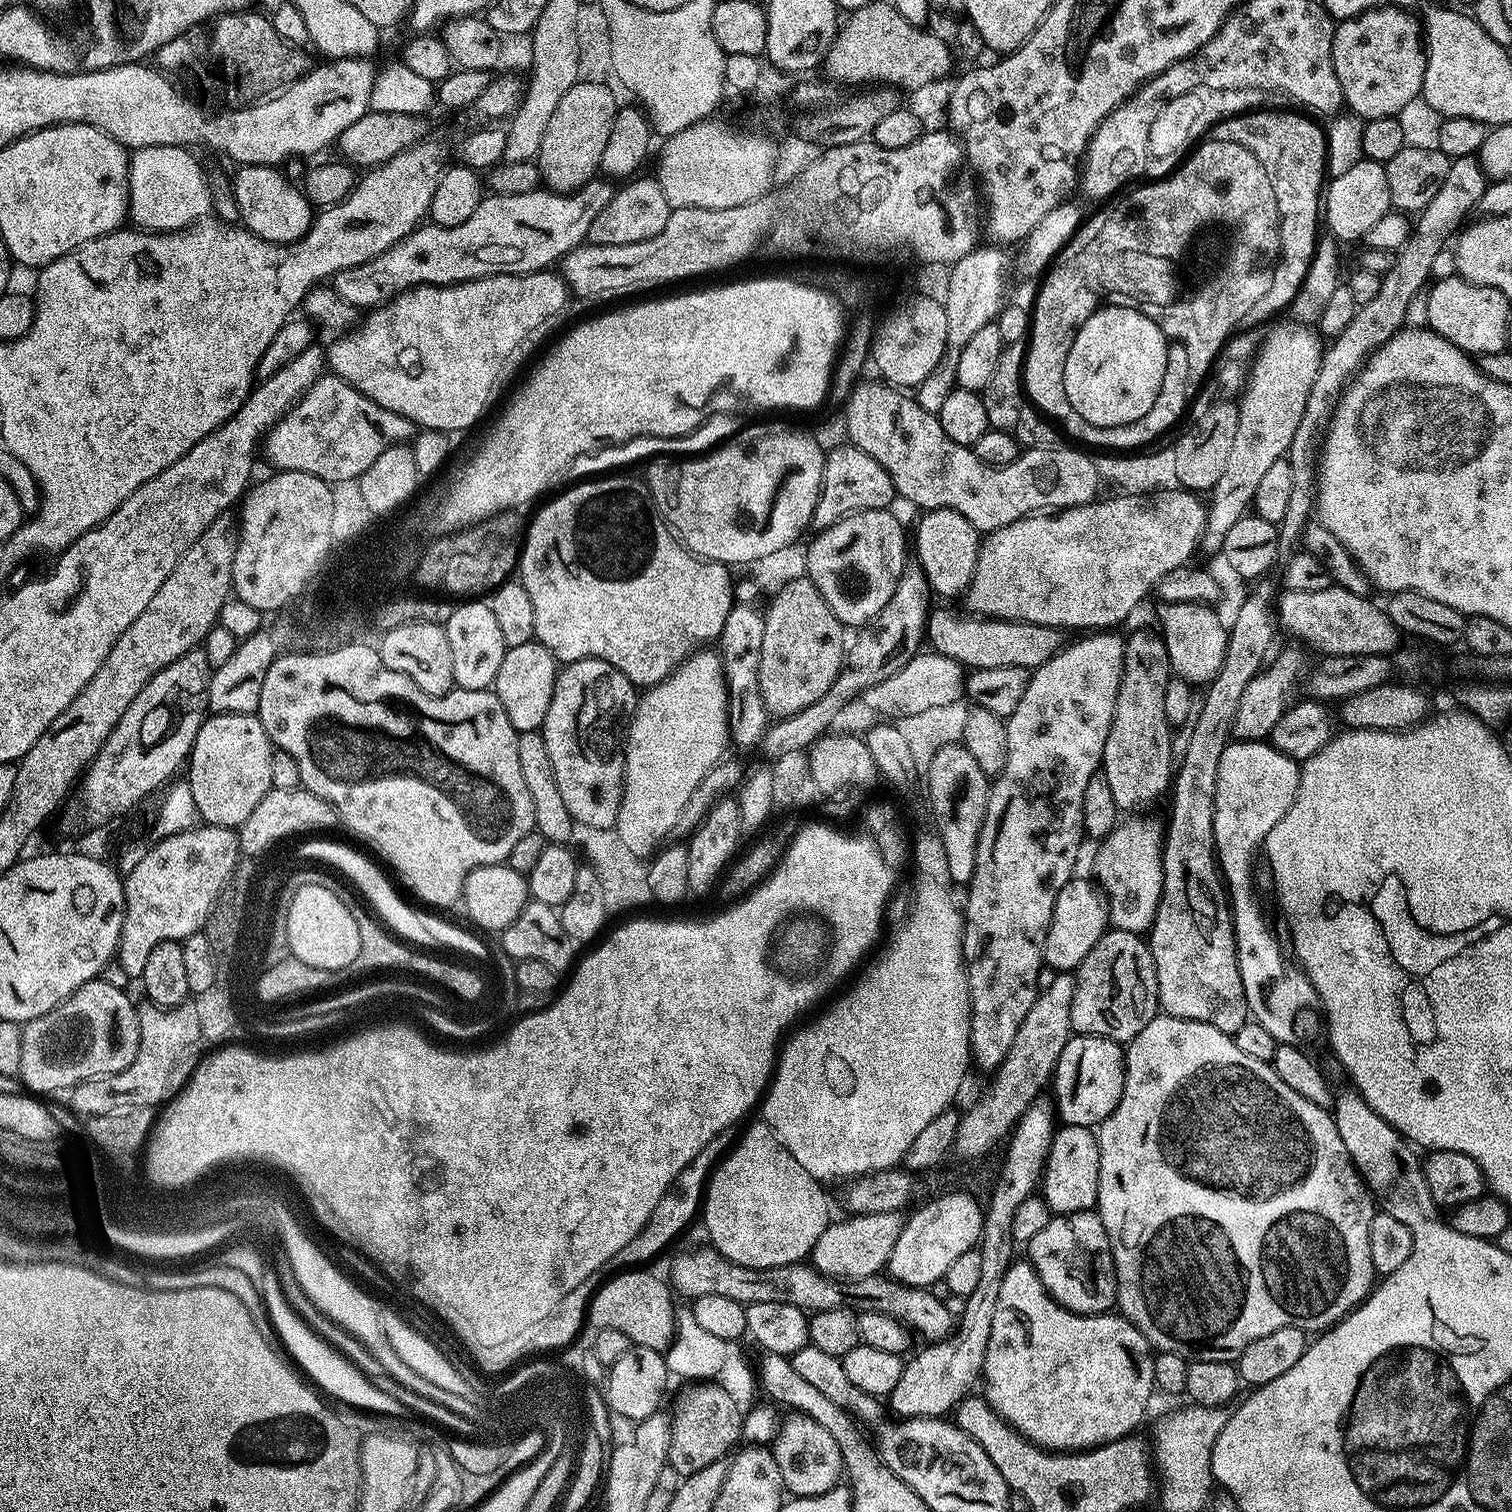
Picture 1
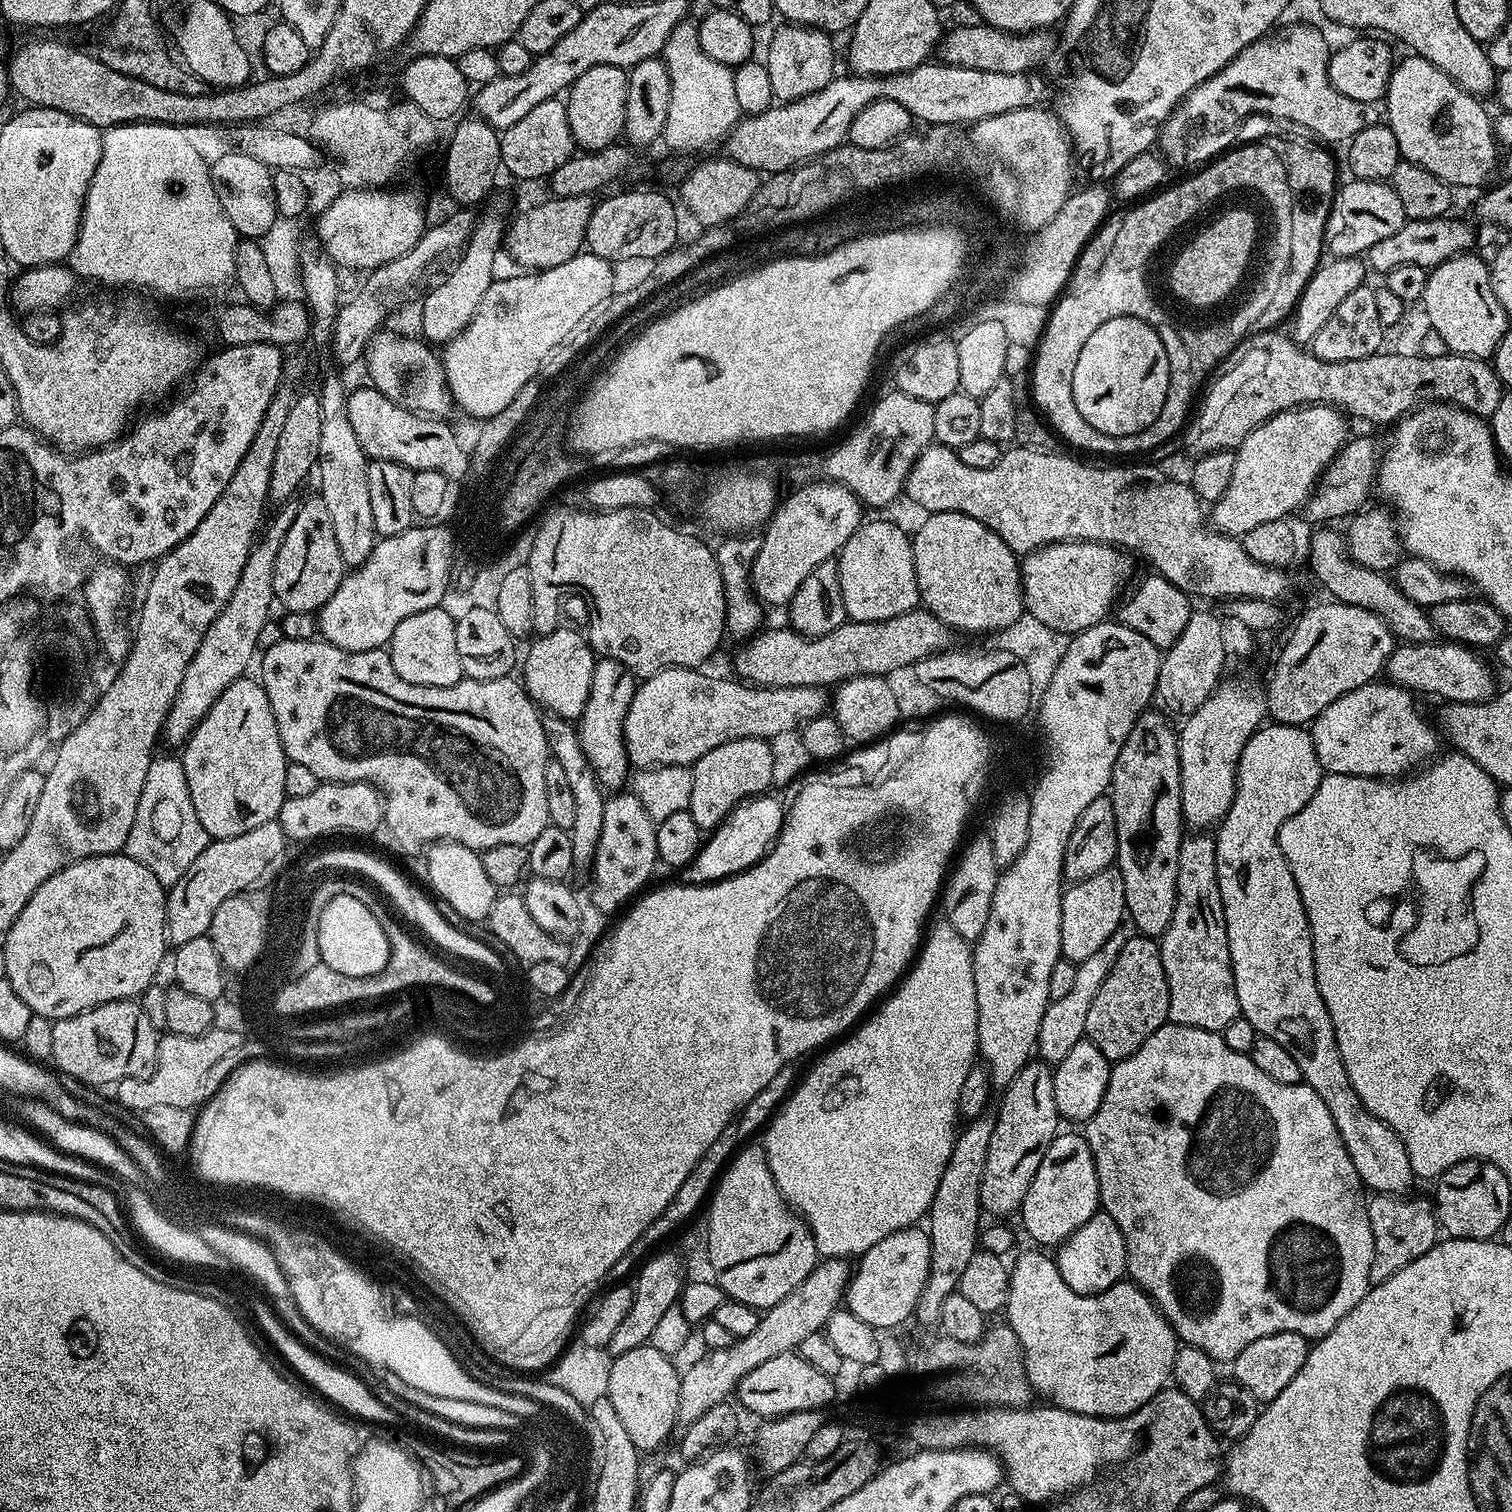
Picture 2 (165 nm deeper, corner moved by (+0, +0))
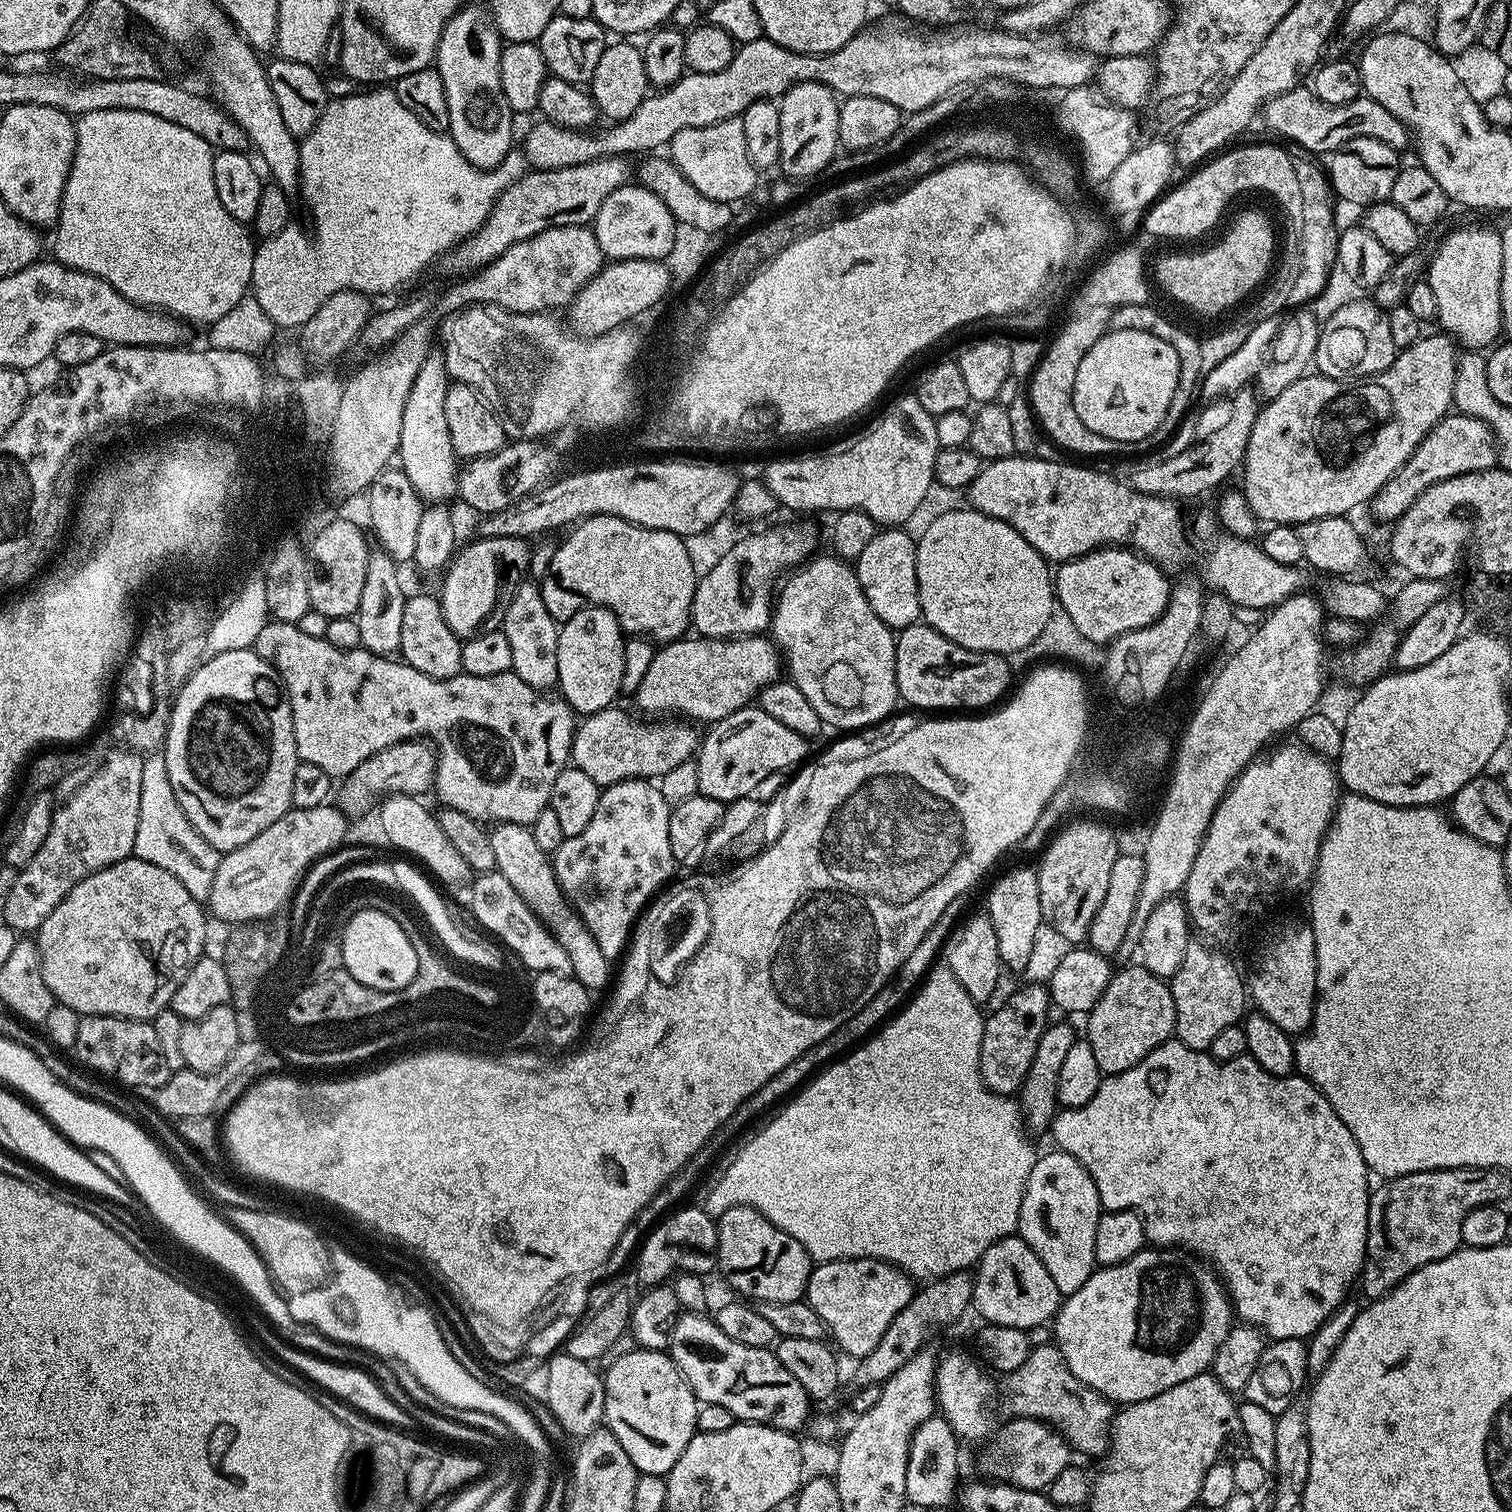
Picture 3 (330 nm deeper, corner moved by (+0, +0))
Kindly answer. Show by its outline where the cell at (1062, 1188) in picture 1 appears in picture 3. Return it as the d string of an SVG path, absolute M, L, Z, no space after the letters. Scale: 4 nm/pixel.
M1051 1151L1045 1156L1043 1153L1030 1170L1018 1218L1018 1235L1034 1254L1038 1254L1061 1297L1067 1298L1086 1286L1097 1267L1094 1234L1098 1230L1102 1209L1094 1178L1090 1178L1086 1166L1070 1154Z

